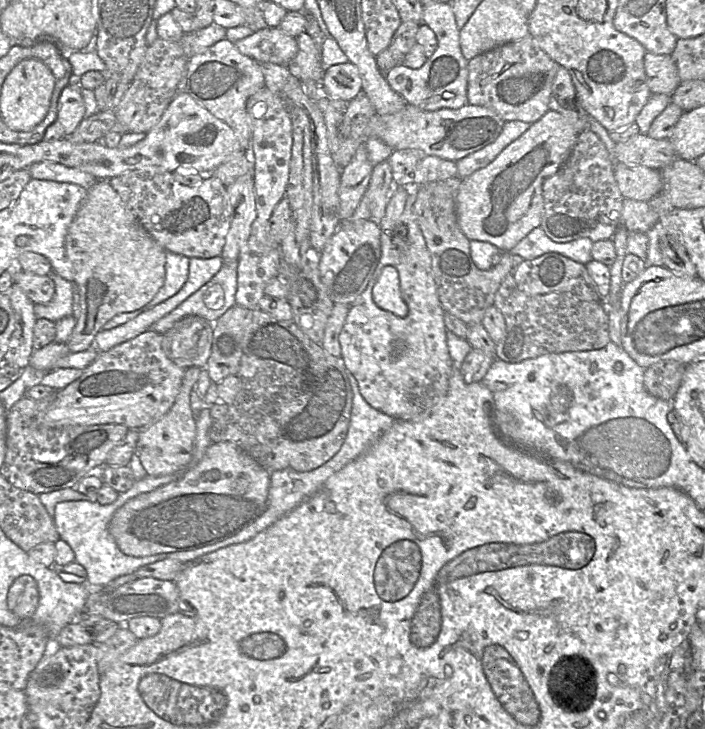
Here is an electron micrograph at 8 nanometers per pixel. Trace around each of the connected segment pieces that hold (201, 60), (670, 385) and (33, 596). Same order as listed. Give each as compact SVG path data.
M224 38L189 59L186 77L180 91L188 93L212 115L235 132L243 151L251 147L251 122L246 110L250 96L265 86L261 64L239 52L235 44Z
M663 360L649 366L644 372L646 390L656 398L672 399L681 385L686 366L675 360Z
M21 575L11 584L7 605L21 621L31 620L39 602L37 582L30 575Z

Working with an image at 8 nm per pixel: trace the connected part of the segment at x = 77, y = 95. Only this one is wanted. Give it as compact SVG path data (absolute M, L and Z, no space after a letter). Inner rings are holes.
M72 82L61 92L58 100L58 115L56 121L62 126L65 137L74 132L85 118L85 103L78 82Z

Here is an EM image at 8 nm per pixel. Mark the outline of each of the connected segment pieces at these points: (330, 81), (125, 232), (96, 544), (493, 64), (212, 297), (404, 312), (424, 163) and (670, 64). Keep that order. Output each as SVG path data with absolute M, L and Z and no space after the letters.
M349 61L326 68L320 86L331 100L351 101L362 91L358 70Z
M97 180L86 192L74 220L68 228L65 250L74 270L74 282L79 292L80 314L66 342L71 353L85 351L103 325L115 315L133 312L149 303L165 281L166 251L141 225L132 210L111 187L109 180Z
M173 473L160 477L146 475L136 480L133 486L124 493L119 493L117 499L108 505L101 505L98 502L89 501L65 501L55 507L54 523L62 540L67 542L75 554L75 562L82 565L87 571L87 585L106 586L117 577L131 574L138 568L164 559L175 559L182 563L196 558L198 550L180 551L168 554L156 554L145 557L133 557L124 554L116 544L109 532L109 523L116 510L135 496L150 492L158 487L176 480L181 473Z
M530 34L518 41L497 46L468 61L467 104L489 108L505 122L519 120L533 124L550 110L552 83L559 66Z
M238 260L224 262L219 272L198 291L188 297L169 314L150 326L164 334L185 316L199 316L214 324L229 308L236 304Z
M387 266L383 269L372 294L379 308L400 318L408 315L408 306L401 296L399 275L394 267Z
M418 149L393 150L387 161L391 166L392 177L396 186L419 186L456 177L458 173L455 161L428 155Z
M646 51L644 68L652 94L671 95L681 83L671 55L656 55Z

